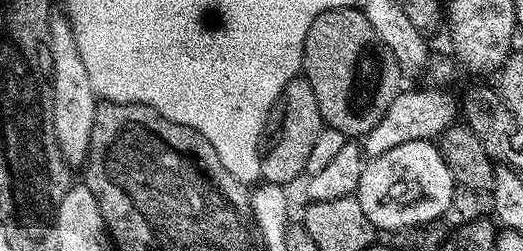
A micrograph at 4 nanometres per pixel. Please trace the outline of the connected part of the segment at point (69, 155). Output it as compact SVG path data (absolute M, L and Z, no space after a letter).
M52 17L51 115L53 116L53 132L57 136L61 156L66 160L68 167L82 167L87 161L89 140L93 136L96 105L97 96L93 92L93 84L89 84L89 72L85 72L85 63L81 60L81 52L77 52L77 44L71 35L71 27L66 17Z

